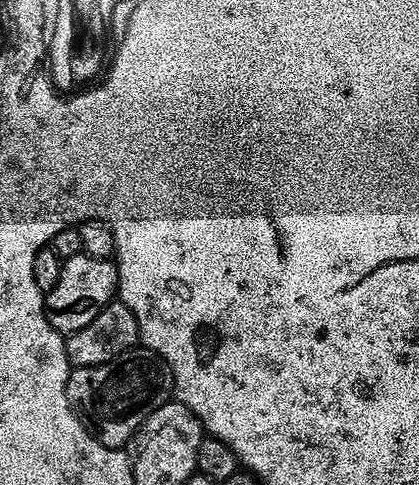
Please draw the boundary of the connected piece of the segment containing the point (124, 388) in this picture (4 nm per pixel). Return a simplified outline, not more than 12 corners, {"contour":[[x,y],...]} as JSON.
{"contour":[[140,365],[72,368],[72,405],[111,449],[130,446],[172,404],[175,371]]}

